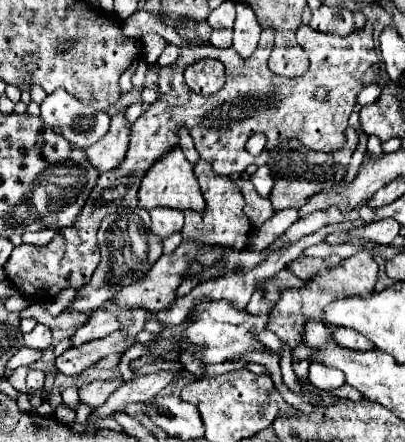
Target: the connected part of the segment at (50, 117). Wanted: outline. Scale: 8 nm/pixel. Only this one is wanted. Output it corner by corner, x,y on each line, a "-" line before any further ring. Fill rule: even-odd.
62,89
44,99
40,105
40,117
48,127
60,131
80,149
88,149
110,129
108,115
94,111
90,105
78,103
78,99

